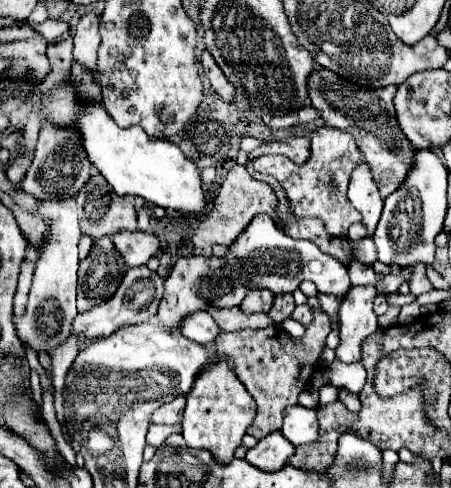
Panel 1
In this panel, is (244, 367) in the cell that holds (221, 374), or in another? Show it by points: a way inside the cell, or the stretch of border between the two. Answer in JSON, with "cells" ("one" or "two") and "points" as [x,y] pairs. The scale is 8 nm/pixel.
{"cells":"two","points":[[220,358],[226,360],[228,366],[234,369],[238,380],[242,382],[246,390],[251,393],[252,398],[256,401],[257,414],[254,422]]}

